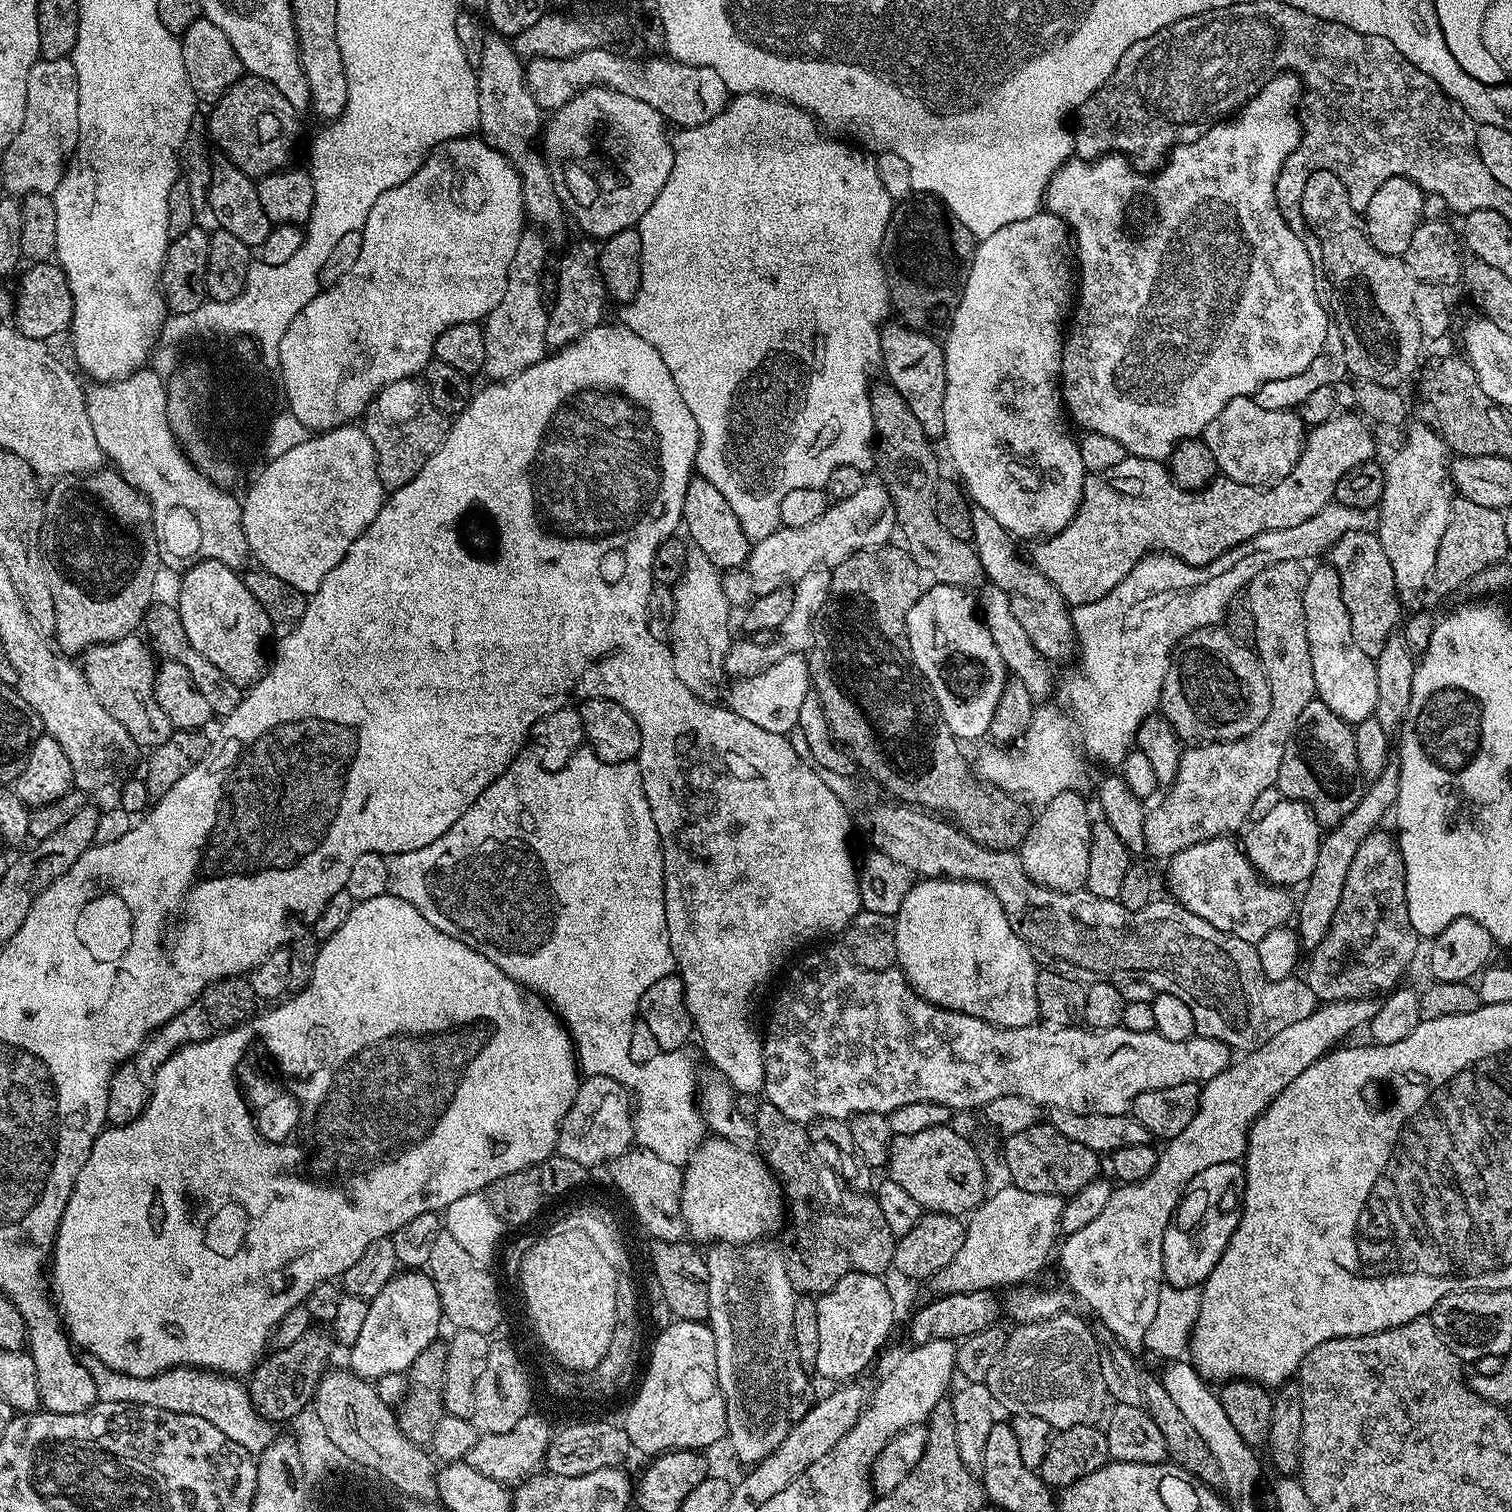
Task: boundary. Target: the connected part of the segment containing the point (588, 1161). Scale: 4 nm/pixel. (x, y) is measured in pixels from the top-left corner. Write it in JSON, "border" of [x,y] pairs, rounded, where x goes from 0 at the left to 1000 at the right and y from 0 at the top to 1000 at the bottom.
{"border":[[[390,712],[384,715],[384,720],[370,743],[367,764],[377,766],[386,772],[403,769],[419,759],[419,731],[416,723],[406,713]]]}

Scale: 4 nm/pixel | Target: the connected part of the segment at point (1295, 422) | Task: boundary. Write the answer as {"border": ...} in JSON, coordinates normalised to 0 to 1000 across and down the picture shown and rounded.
{"border":[[[819,262],[808,269],[806,276],[798,282],[795,290],[803,300],[805,310],[812,317],[835,323],[847,319],[854,313],[862,297],[864,282],[856,272],[835,271],[830,263]]]}

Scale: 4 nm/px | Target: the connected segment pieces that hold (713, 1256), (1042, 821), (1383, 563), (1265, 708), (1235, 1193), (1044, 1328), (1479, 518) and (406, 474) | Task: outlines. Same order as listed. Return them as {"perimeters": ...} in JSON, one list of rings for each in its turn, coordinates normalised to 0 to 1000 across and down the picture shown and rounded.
{"perimeters":[[[[505,821],[494,824],[474,822],[469,825],[471,826],[468,826],[467,833],[470,843],[470,866],[467,875],[472,882],[475,917],[480,927],[480,955],[484,957],[485,962],[492,970],[499,970],[513,958],[517,951],[520,951],[522,944],[520,914],[522,909],[521,897],[522,899],[525,892],[524,878],[528,855],[521,845],[519,831],[507,825]]],[[[714,523],[703,524],[690,532],[685,538],[683,548],[673,562],[679,579],[698,590],[713,590],[718,585],[723,543],[720,542],[720,532],[714,526]]],[[[909,351],[894,352],[880,364],[880,376],[888,385],[888,398],[893,406],[893,417],[896,417],[896,425],[906,435],[914,433],[914,427],[924,417],[927,412],[927,400],[923,392],[922,377],[919,377],[919,369],[914,364],[914,358]]],[[[809,414],[793,415],[784,422],[776,432],[776,438],[771,446],[771,451],[769,454],[767,470],[769,476],[780,487],[781,490],[788,493],[794,492],[808,492],[812,489],[820,489],[824,485],[832,483],[835,478],[837,478],[837,472],[840,472],[841,460],[833,435],[825,426],[819,425],[812,419]]],[[[806,770],[795,774],[786,783],[786,788],[778,798],[776,811],[773,811],[769,821],[770,845],[776,852],[790,852],[806,837],[806,832],[811,827],[820,808],[823,787],[823,771]]],[[[709,866],[700,868],[683,876],[675,876],[667,881],[665,890],[652,913],[659,929],[662,932],[665,931],[667,935],[689,938],[689,940],[692,940],[697,946],[716,942],[727,942],[731,938],[734,924],[728,908],[729,892],[728,890],[725,890],[725,884],[720,879],[719,874],[710,868]]],[[[968,329],[961,330],[959,345],[956,345],[956,353],[954,353],[954,358],[951,358],[951,369],[948,369],[946,391],[952,394],[964,391],[980,377],[993,372],[997,365],[999,365],[999,360],[996,358],[996,345],[993,337],[978,335],[978,332]]],[[[273,250],[256,254],[243,267],[239,282],[247,295],[250,316],[254,323],[260,326],[269,321],[283,307],[283,304],[296,289],[298,278],[287,269],[282,256]]]]}

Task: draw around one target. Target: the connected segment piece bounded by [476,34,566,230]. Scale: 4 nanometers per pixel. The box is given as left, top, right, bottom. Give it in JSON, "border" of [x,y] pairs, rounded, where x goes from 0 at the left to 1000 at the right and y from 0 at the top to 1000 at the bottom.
{"border":[[[330,22],[321,23],[319,38],[315,45],[317,76],[316,87],[323,97],[335,103],[344,116],[347,144],[351,147],[353,146],[355,151],[363,152],[374,146],[374,141],[368,128],[368,121],[365,118],[365,113],[362,112],[362,107],[356,95],[358,90],[358,72],[356,67],[353,67],[353,62],[351,62],[347,51],[347,44],[347,40],[334,24]]]}

